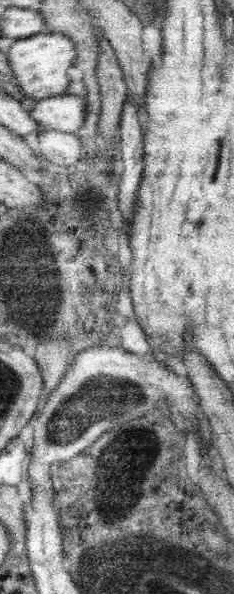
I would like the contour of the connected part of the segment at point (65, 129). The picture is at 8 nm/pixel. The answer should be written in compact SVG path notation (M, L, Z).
M68 93L35 101L29 114L41 132L75 134L87 116L86 106L81 96Z

